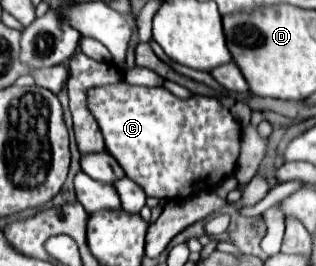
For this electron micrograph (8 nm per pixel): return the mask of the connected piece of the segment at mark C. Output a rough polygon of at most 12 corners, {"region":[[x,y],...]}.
{"region":[[88,91],[106,151],[148,197],[214,189],[240,123],[214,97]]}

